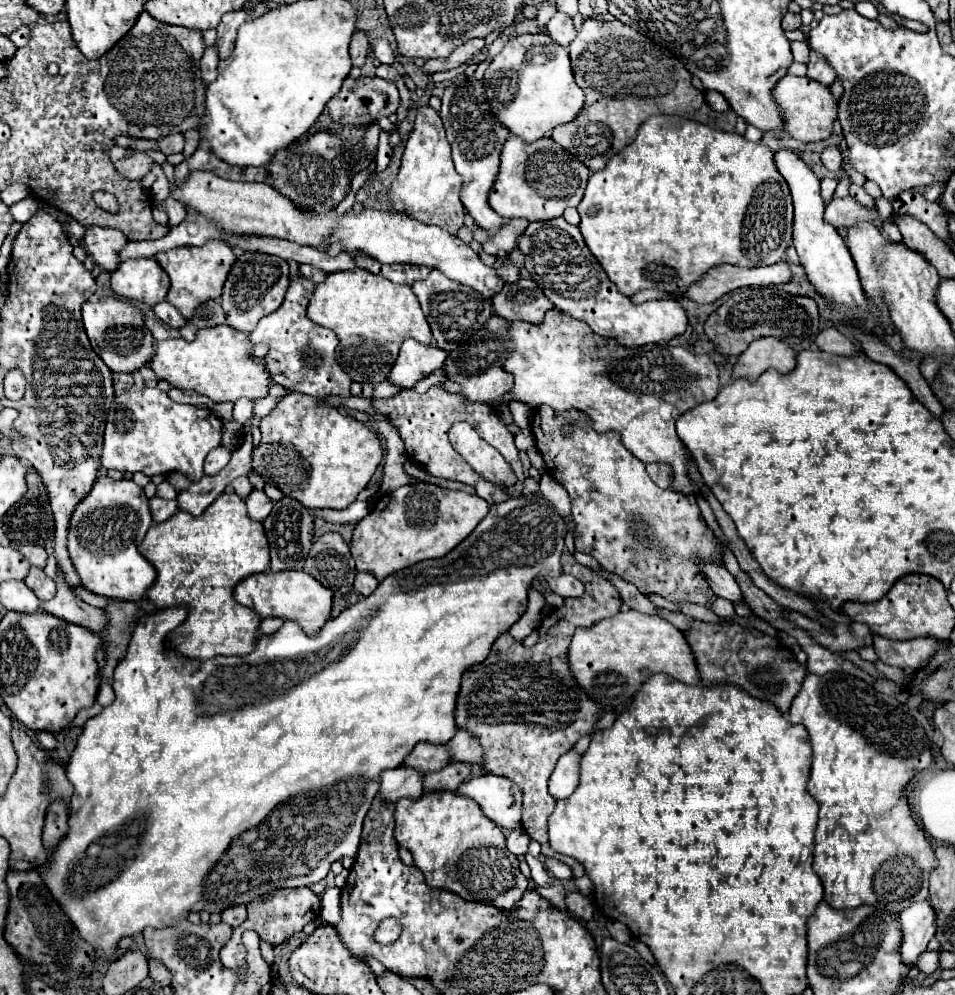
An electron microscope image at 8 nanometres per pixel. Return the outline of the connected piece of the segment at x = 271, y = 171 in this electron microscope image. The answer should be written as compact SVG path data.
M314 132L308 140L294 142L288 148L280 150L272 158L272 162L268 162L262 168L236 168L236 166L224 164L222 160L216 160L216 156L212 156L208 152L208 144L200 142L200 146L196 148L196 152L190 158L186 158L178 166L174 166L174 176L176 176L176 180L184 180L184 176L192 170L208 170L208 172L214 172L220 178L228 178L228 180L264 182L264 184L270 184L272 188L276 188L280 194L294 200L296 204L302 204L302 208L316 208L318 212L324 212L328 208L336 208L338 202L350 190L350 174L348 174L348 166L346 166L344 158L342 158L340 146L342 146L342 140L338 136L328 134L328 132Z

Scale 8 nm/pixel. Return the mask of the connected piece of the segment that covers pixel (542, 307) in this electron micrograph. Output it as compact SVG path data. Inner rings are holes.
M520 278L514 284L506 284L492 298L492 306L494 312L508 322L524 320L532 324L540 324L546 310L554 308L554 304L544 296L544 292L540 292L540 288L536 288L536 284L532 284L530 278Z

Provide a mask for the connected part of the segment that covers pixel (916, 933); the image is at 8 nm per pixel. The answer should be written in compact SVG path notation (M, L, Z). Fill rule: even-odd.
M926 900L916 902L900 914L898 924L902 932L902 944L898 950L900 958L906 966L914 966L936 934L936 914Z

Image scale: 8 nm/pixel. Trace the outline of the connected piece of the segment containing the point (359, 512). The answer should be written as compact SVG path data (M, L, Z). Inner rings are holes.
M352 502L348 508L344 510L316 510L316 516L324 518L326 522L344 522L344 524L358 524L364 516L370 514L370 506L368 502Z

